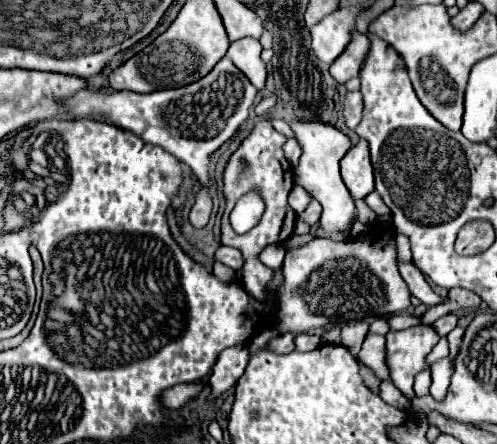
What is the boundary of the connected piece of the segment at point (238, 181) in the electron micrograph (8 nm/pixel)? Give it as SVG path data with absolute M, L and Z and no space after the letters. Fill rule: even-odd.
M262 120L254 126L254 130L250 132L250 136L240 144L240 148L230 156L230 162L224 170L224 198L226 198L226 210L224 210L224 216L222 216L222 244L224 246L234 246L238 248L242 254L244 254L244 268L238 272L240 280L244 282L246 290L256 296L256 298L264 298L264 286L270 282L272 278L272 270L266 268L260 260L258 260L258 254L262 252L264 246L268 244L278 244L282 242L284 238L288 238L294 230L294 224L296 224L296 214L294 210L290 210L286 198L294 186L294 174L292 174L292 166L288 164L288 160L284 158L284 150L282 146L286 144L286 136L276 132L274 126L268 122L268 120ZM248 190L260 190L262 192L262 198L264 198L264 204L266 204L266 212L260 220L258 226L254 226L248 234L236 234L230 226L230 212L236 204L236 200L246 194Z

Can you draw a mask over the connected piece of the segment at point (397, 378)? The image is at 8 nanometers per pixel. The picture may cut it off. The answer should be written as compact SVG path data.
M412 326L386 334L386 362L394 386L412 400L414 376L426 368L428 352L438 344L440 336L432 326Z

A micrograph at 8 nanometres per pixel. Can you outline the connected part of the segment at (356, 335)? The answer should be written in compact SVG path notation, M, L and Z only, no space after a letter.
M356 320L342 326L342 346L346 346L354 356L358 356L360 346L368 334L370 320Z

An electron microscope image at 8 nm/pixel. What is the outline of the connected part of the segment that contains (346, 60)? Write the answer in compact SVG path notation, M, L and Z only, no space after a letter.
M354 32L350 46L346 46L346 50L332 62L329 68L332 78L344 84L346 80L358 76L360 66L368 54L368 48L370 48L370 40L362 32Z

